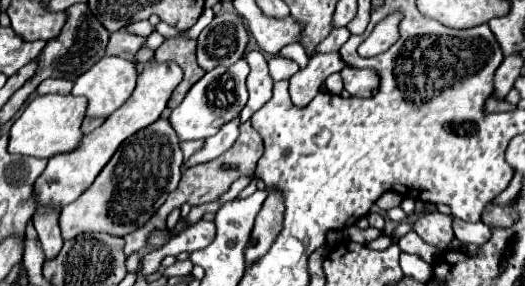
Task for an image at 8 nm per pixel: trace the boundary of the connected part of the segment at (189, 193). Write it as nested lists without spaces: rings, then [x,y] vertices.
[[[243,122],[241,124],[241,134],[239,134],[239,138],[237,138],[237,142],[231,146],[231,150],[227,150],[225,154],[221,154],[219,158],[215,158],[215,160],[211,160],[211,162],[205,162],[203,166],[191,166],[191,168],[187,168],[187,170],[183,170],[183,176],[181,176],[181,180],[179,180],[179,186],[167,196],[167,200],[165,200],[165,204],[155,212],[155,216],[147,222],[147,224],[143,224],[141,228],[137,228],[135,232],[131,232],[131,234],[127,234],[125,236],[125,254],[129,256],[131,252],[137,252],[137,250],[141,250],[143,246],[145,246],[145,240],[147,240],[147,236],[149,236],[149,232],[151,230],[155,230],[155,228],[165,228],[165,218],[167,218],[167,214],[173,210],[173,208],[181,208],[181,204],[183,202],[189,202],[191,206],[199,206],[199,204],[205,204],[205,202],[213,202],[221,192],[225,192],[237,178],[241,178],[241,176],[253,176],[255,174],[255,166],[257,166],[257,160],[263,156],[263,140],[261,140],[261,136],[257,134],[257,130],[253,130],[253,126],[251,126],[251,122]]]

